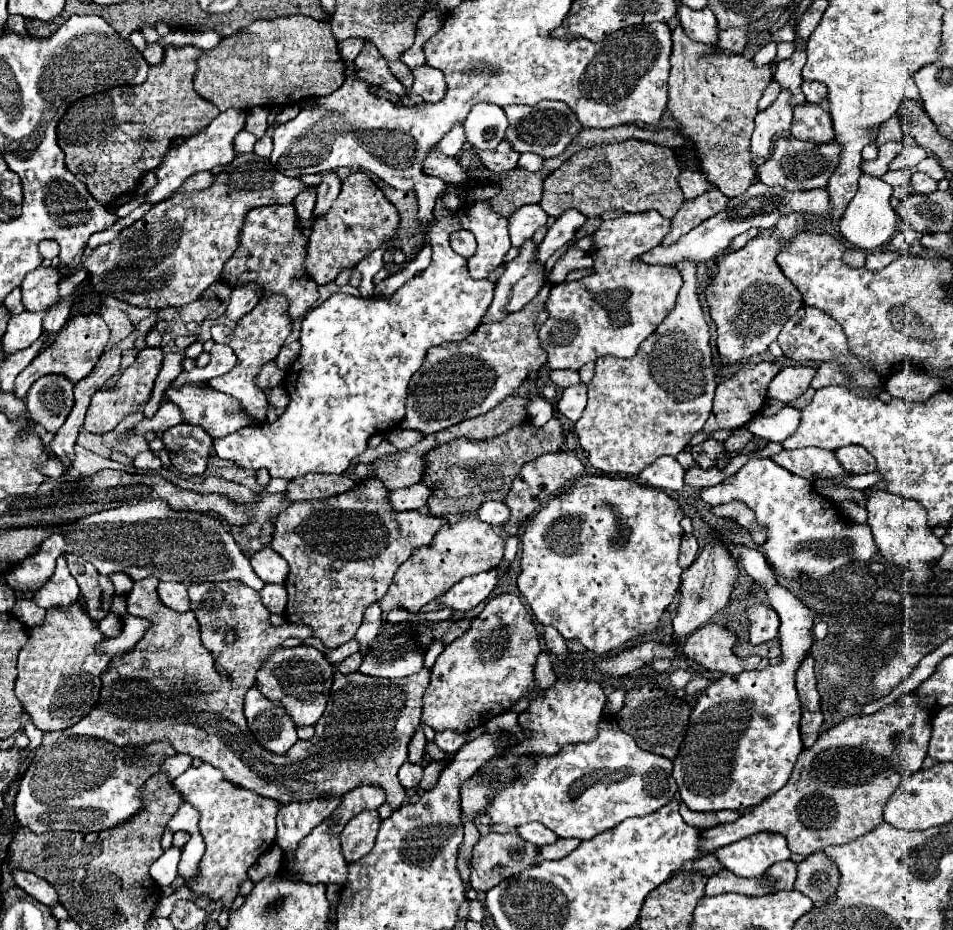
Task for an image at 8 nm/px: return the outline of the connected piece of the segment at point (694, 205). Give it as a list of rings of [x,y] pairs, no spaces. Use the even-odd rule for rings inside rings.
[[[709,190],[707,194],[701,194],[695,200],[685,200],[681,204],[679,212],[671,218],[671,230],[663,238],[661,244],[663,246],[671,246],[683,234],[693,230],[695,226],[699,226],[707,218],[719,214],[721,210],[725,210],[725,206],[723,206],[723,194],[719,190]]]

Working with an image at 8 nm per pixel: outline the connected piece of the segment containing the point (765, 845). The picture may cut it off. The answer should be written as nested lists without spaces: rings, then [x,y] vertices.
[[[753,834],[717,850],[717,858],[737,876],[755,878],[779,860],[787,860],[787,844],[779,834]]]

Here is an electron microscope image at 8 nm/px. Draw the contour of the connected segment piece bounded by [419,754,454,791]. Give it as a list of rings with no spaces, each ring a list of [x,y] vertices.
[[[451,754],[451,758],[449,758],[449,760],[430,763],[429,766],[424,769],[424,780],[421,780],[420,782],[420,788],[425,791],[433,788],[436,785],[442,770],[444,769],[444,766],[452,760],[453,756],[454,754]]]

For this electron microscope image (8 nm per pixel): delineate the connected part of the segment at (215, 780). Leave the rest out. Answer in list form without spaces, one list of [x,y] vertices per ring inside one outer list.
[[[211,764],[189,768],[175,778],[175,786],[179,786],[183,800],[191,802],[201,812],[199,828],[207,846],[199,862],[199,874],[187,882],[187,888],[195,898],[207,896],[211,902],[221,902],[223,910],[231,910],[241,884],[247,880],[247,870],[263,852],[267,852],[267,846],[273,846],[275,842],[275,816],[281,804],[231,784],[223,778],[223,772]]]

